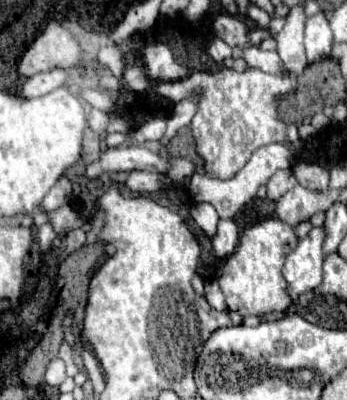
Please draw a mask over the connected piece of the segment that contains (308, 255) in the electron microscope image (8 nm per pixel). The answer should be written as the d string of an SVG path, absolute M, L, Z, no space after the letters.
M314 227L298 247L286 257L284 265L284 279L288 285L288 295L292 303L298 303L298 297L316 289L322 281L322 243L324 243L324 229Z

